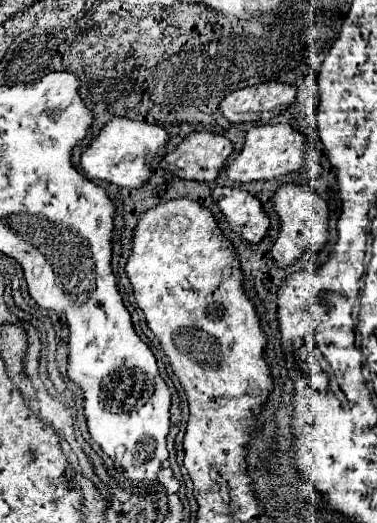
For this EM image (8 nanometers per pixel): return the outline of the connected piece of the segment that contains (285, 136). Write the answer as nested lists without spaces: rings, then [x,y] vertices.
[[[266,123],[266,125],[254,125],[244,135],[244,145],[240,153],[230,155],[224,169],[220,171],[234,183],[246,183],[246,181],[260,181],[260,179],[278,179],[286,173],[300,171],[306,167],[306,139],[296,129],[292,129],[286,123]]]

